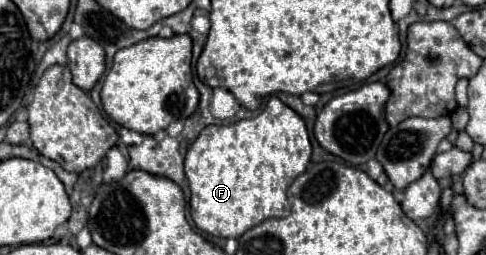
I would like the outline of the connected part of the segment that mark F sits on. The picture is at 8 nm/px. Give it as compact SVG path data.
M271 96L265 110L255 118L221 126L205 126L185 156L185 176L191 188L189 212L195 226L211 236L239 238L263 220L285 218L291 212L291 204L287 202L287 188L301 172L305 172L309 158L311 142L303 118L285 106L277 96Z

